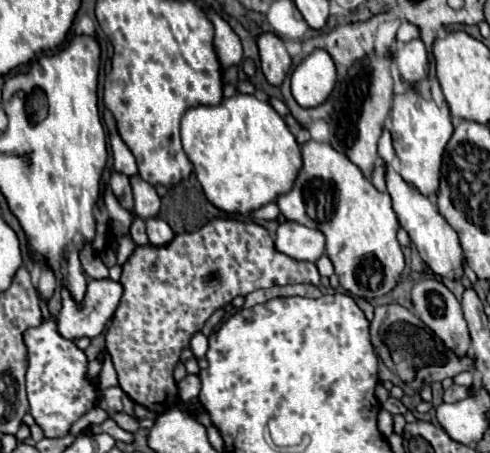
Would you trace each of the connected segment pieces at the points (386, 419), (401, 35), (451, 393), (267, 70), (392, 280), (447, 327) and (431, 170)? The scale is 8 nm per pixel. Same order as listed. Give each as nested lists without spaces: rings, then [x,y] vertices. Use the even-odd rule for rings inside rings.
[[[382,409],[378,415],[378,429],[384,437],[388,437],[392,433],[392,415],[386,409]]]
[[[404,23],[396,33],[396,41],[412,41],[416,37],[420,37],[420,29],[416,29],[412,23]]]
[[[450,385],[448,389],[444,391],[443,402],[454,403],[462,401],[470,395],[470,387],[464,387],[464,385]]]
[[[264,33],[258,37],[258,49],[260,49],[260,59],[262,59],[262,73],[266,81],[274,87],[282,87],[290,67],[292,59],[286,51],[286,45],[280,37],[274,33]]]
[[[308,141],[302,145],[302,159],[304,159],[304,167],[292,187],[290,193],[284,193],[284,205],[278,205],[282,215],[290,221],[298,221],[306,227],[314,227],[320,229],[326,235],[326,255],[330,257],[332,265],[334,265],[334,273],[338,275],[338,281],[342,285],[342,289],[346,289],[350,295],[362,297],[362,299],[374,299],[374,297],[382,297],[388,291],[394,289],[402,269],[404,269],[404,255],[400,249],[400,243],[396,239],[400,221],[392,209],[392,197],[388,197],[388,193],[380,193],[368,177],[364,177],[364,173],[360,171],[358,165],[354,165],[352,161],[348,161],[348,157],[344,157],[344,153],[338,153],[336,149],[332,149],[330,143],[316,143],[316,141]],[[368,261],[374,261],[380,265],[382,273],[372,275],[372,271],[368,271]]]
[[[422,279],[412,289],[412,301],[418,317],[444,341],[444,345],[448,345],[448,349],[452,349],[452,353],[460,353],[460,357],[464,357],[464,353],[468,353],[470,349],[468,325],[464,321],[458,299],[446,289],[446,285],[438,279]]]
[[[408,89],[404,95],[394,95],[392,103],[392,141],[396,157],[400,159],[400,175],[414,189],[426,197],[436,197],[440,189],[440,165],[446,143],[452,137],[452,123],[448,105],[438,107],[430,97],[424,97],[416,89]]]

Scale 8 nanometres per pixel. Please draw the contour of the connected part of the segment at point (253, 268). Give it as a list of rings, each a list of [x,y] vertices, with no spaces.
[[[212,219],[192,233],[178,233],[168,245],[138,245],[128,257],[128,261],[122,265],[120,283],[124,287],[124,295],[106,331],[106,349],[112,357],[122,391],[134,403],[140,403],[146,409],[162,411],[168,409],[172,403],[176,405],[180,401],[178,387],[174,381],[174,367],[180,359],[180,353],[190,347],[190,339],[198,331],[202,331],[204,323],[214,311],[222,309],[238,295],[246,297],[256,289],[266,289],[272,285],[320,285],[320,275],[314,263],[296,261],[280,253],[274,247],[274,239],[262,225],[242,223],[234,219]]]

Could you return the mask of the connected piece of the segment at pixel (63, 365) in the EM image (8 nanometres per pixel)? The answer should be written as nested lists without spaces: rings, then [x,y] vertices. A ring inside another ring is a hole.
[[[54,319],[42,321],[42,325],[36,329],[28,329],[24,333],[24,341],[30,363],[26,373],[30,413],[46,437],[64,437],[68,435],[70,425],[90,411],[100,397],[96,383],[88,381],[86,377],[86,355],[72,341],[58,335]]]

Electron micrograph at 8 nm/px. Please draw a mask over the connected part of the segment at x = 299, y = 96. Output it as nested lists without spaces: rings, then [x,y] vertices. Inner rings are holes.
[[[322,49],[310,53],[290,77],[292,95],[302,107],[316,107],[330,95],[336,83],[336,69],[330,55]]]

